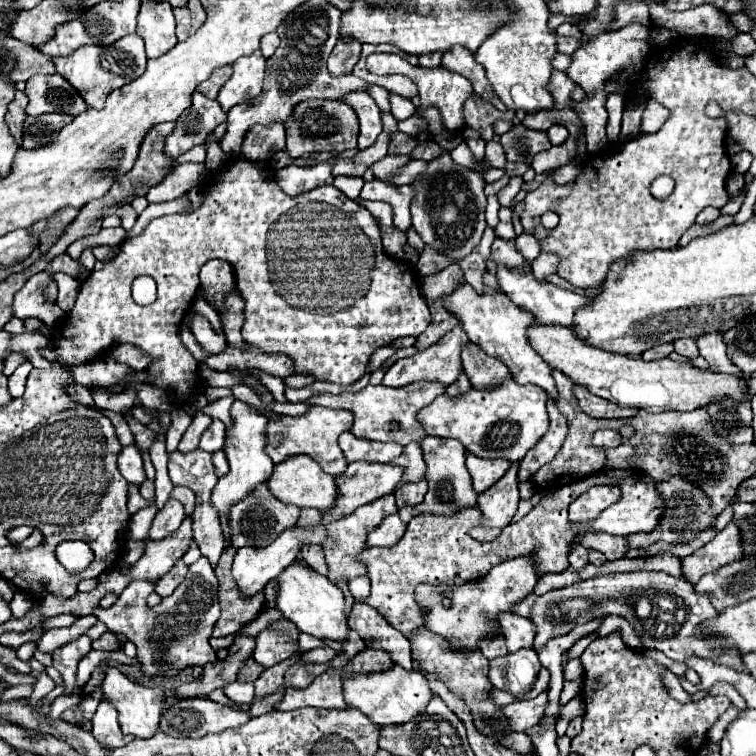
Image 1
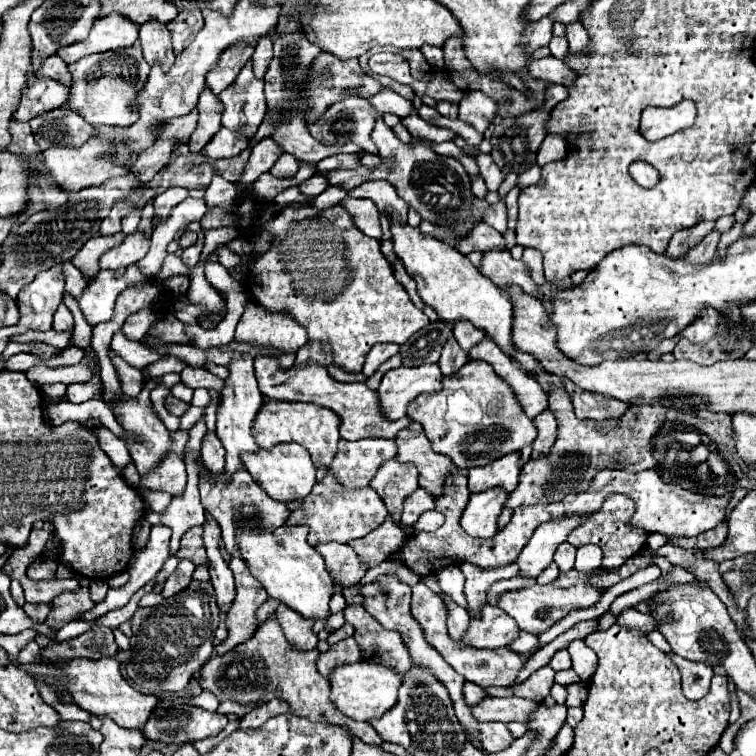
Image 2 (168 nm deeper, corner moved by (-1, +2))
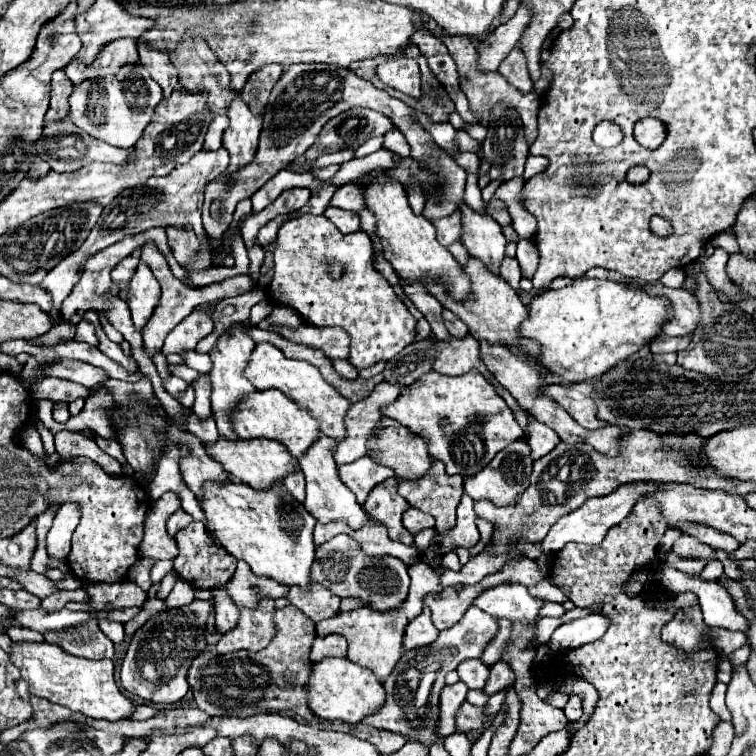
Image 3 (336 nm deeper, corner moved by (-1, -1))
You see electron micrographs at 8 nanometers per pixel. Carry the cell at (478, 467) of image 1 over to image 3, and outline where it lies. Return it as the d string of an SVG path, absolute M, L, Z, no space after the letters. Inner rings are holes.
M514 441L512 445L504 447L480 473L474 477L468 477L464 481L464 491L474 499L488 499L498 507L506 507L516 503L516 497L528 489L530 483L530 473L532 473L532 457L530 457L530 447L526 441Z

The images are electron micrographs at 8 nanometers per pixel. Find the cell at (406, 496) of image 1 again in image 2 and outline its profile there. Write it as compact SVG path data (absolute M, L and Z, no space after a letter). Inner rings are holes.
M416 488L406 500L404 500L404 512L402 512L402 524L404 526L412 526L418 516L422 512L428 512L428 510L434 510L434 496L424 490L424 488Z

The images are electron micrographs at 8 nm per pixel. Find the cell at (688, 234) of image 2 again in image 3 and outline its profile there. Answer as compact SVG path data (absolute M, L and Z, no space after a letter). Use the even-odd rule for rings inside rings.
M670 269L664 273L664 277L660 279L662 285L668 285L668 287L680 287L684 283L684 269Z

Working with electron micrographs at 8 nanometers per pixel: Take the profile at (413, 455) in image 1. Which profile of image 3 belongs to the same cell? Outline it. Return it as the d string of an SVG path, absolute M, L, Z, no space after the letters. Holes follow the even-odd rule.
M386 479L378 487L374 487L362 505L366 515L376 523L382 523L388 529L388 537L392 541L400 541L404 545L414 545L414 537L402 525L402 513L410 507L406 499L402 499L396 491L396 479Z

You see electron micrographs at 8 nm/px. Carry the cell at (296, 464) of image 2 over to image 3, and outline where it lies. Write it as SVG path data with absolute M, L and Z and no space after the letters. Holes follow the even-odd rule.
M220 439L212 443L212 447L206 447L208 455L216 459L224 471L234 475L238 481L248 483L254 489L266 489L274 483L282 481L286 475L296 471L296 459L286 451L286 447L278 441L270 439L236 439L236 443L228 443L228 439Z

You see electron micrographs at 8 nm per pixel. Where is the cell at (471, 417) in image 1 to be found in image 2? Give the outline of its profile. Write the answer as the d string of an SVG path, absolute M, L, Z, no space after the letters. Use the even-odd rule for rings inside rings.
M470 360L452 378L444 378L444 388L436 394L420 394L408 406L408 416L422 424L434 452L442 452L458 468L486 466L508 452L530 446L538 434L516 394L506 380L496 376L490 364Z

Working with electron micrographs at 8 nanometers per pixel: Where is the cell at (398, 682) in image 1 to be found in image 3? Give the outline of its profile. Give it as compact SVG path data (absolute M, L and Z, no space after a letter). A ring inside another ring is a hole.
M322 659L312 665L312 675L306 683L308 705L320 719L340 719L346 723L360 723L366 715L378 711L384 703L384 687L376 675L348 659Z

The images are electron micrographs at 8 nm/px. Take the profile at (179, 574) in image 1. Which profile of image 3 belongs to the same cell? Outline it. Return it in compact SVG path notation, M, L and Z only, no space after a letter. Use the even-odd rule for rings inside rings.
M178 579L176 585L174 585L174 589L170 591L170 595L166 597L166 605L170 609L180 609L184 605L190 605L192 601L194 601L194 589L184 579Z

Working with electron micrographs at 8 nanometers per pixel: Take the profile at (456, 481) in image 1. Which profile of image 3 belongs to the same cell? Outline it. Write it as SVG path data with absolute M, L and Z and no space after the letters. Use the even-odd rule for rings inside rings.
M388 417L380 423L380 435L368 443L368 457L392 467L396 475L406 479L418 479L430 469L430 455L424 439Z

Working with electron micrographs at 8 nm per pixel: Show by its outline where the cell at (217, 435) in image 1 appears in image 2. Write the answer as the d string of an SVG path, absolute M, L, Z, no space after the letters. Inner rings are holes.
M186 366L182 372L180 372L180 378L183 384L194 389L208 388L208 390L216 390L218 394L222 392L224 388L224 380L210 374L208 370L204 368L190 368Z

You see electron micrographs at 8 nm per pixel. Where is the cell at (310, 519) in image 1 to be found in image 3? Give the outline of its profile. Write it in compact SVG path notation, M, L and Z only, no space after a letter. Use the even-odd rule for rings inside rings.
M301 470L288 475L283 481L286 490L300 503L305 501L305 478Z

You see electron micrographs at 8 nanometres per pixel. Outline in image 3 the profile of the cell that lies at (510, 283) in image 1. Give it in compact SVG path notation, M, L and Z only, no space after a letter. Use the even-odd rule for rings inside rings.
M466 203L460 205L462 211L462 227L464 227L464 247L468 249L468 253L476 259L480 259L492 273L498 273L498 267L504 259L504 247L506 247L506 237L502 235L502 227L486 215L476 215L476 211L472 211Z

